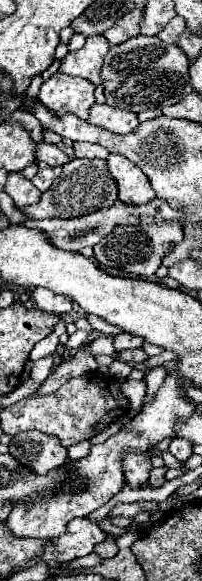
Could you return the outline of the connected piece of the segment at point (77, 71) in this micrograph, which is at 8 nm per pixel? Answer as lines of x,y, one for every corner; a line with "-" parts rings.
88,36
86,44
80,50
68,52
60,62
60,72
68,76
78,76
90,80
94,86
102,84
100,68
110,44
104,36

